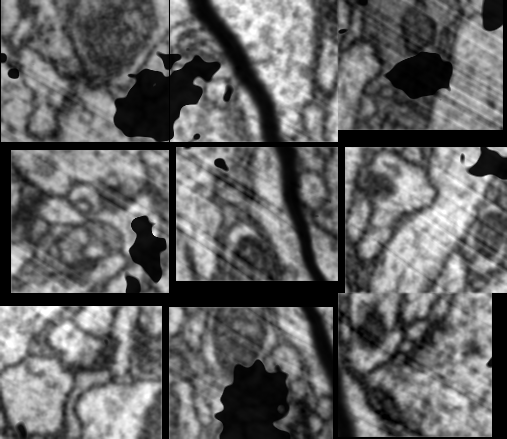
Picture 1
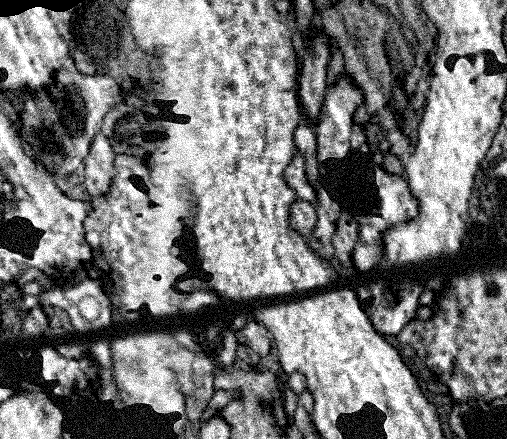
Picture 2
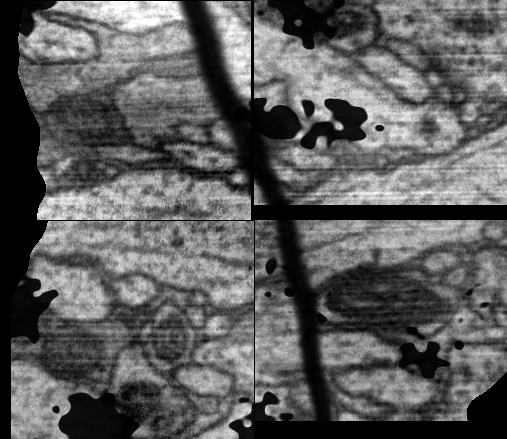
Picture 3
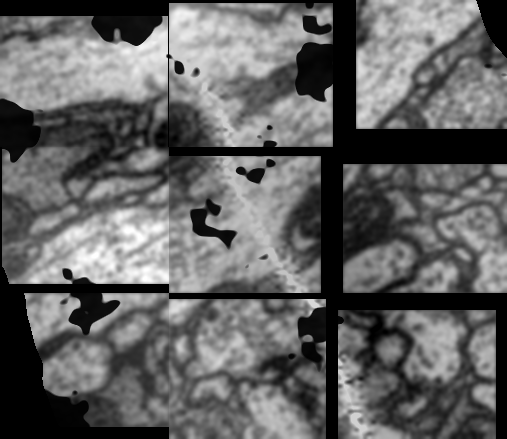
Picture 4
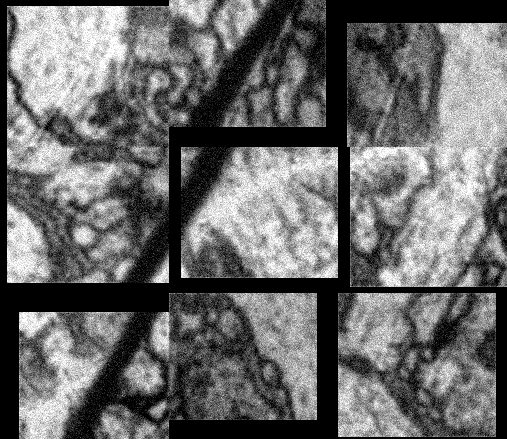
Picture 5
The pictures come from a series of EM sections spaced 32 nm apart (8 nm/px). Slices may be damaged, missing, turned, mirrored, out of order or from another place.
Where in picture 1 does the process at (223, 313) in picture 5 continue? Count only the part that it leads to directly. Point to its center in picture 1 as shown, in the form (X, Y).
(289, 363)

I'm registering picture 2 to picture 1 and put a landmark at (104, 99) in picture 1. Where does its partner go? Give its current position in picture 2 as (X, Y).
(54, 194)

